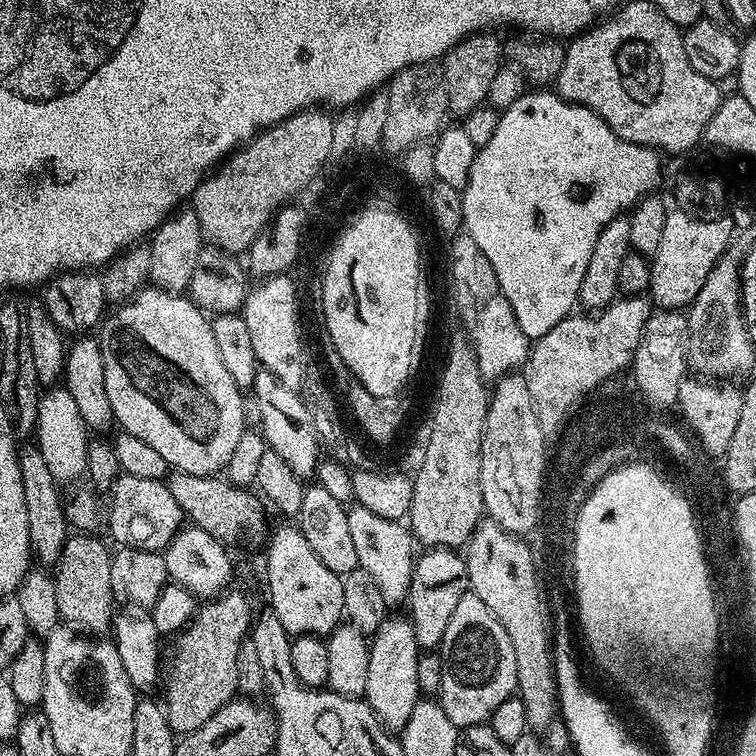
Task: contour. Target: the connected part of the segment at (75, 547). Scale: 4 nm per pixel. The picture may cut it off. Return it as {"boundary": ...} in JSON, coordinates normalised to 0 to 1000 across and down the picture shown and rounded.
{"boundary":[[[127,706],[91,708],[79,742],[71,747],[71,766],[81,821],[107,837],[132,844],[151,824],[151,790],[146,775],[148,730],[124,708]]]}

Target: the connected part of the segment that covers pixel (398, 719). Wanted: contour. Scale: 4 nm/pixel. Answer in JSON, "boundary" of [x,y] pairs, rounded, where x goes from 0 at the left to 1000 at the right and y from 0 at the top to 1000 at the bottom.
{"boundary":[[[515,813],[503,831],[491,843],[487,864],[489,865],[489,888],[484,896],[484,913],[480,925],[495,938],[497,947],[507,955],[515,968],[528,970],[542,955],[548,934],[558,923],[553,907],[553,870],[558,860],[548,844],[548,828],[544,819]]]}

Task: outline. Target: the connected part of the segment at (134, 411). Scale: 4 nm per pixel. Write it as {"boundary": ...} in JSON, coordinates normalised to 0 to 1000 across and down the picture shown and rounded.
{"boundary":[[[192,378],[173,397],[139,417],[130,434],[130,448],[140,484],[140,526],[146,526],[149,557],[214,601],[224,620],[263,630],[283,630],[300,620],[306,601],[325,567],[321,522],[294,480],[283,452],[280,425],[265,406],[247,390]]]}

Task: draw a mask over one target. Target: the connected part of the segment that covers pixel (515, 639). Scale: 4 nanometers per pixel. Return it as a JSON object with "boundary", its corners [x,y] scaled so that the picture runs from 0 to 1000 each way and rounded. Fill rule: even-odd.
{"boundary":[[[636,687],[635,694],[627,701],[627,706],[619,713],[616,721],[616,739],[619,742],[619,775],[622,782],[632,791],[638,791],[638,796],[643,796],[643,802],[648,807],[648,812],[653,812],[653,817],[659,817],[659,823],[664,823],[664,833],[669,833],[669,839],[675,843],[675,854],[680,854],[680,876],[683,877],[683,913],[685,925],[696,934],[696,950],[698,951],[698,962],[704,966],[714,966],[709,963],[725,963],[730,958],[730,951],[738,947],[738,917],[735,913],[735,874],[733,872],[733,854],[724,841],[721,841],[721,810],[716,800],[714,788],[710,787],[709,771],[705,766],[702,742],[698,739],[698,730],[693,729],[693,722],[685,720],[677,710],[667,708],[652,693],[642,693]]]}

